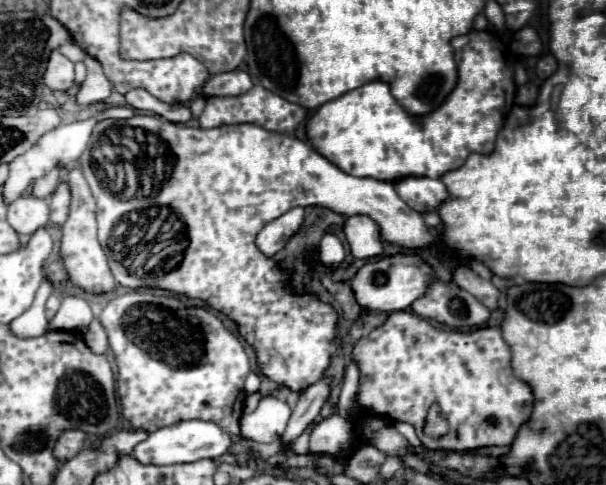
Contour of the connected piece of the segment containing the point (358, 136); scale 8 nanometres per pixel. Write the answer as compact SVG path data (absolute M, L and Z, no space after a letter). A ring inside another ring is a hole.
M470 30L452 40L458 66L456 88L432 112L412 116L390 92L390 84L372 80L356 90L326 102L308 120L314 148L352 176L392 182L406 176L440 178L460 168L470 154L492 154L496 134L504 124L504 110L514 104L516 86L506 76L506 46L490 32Z

